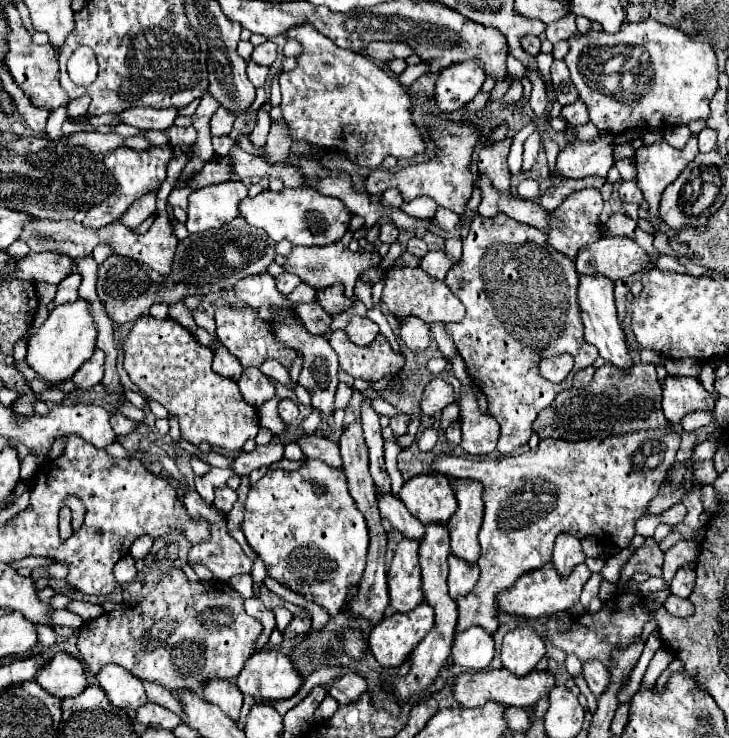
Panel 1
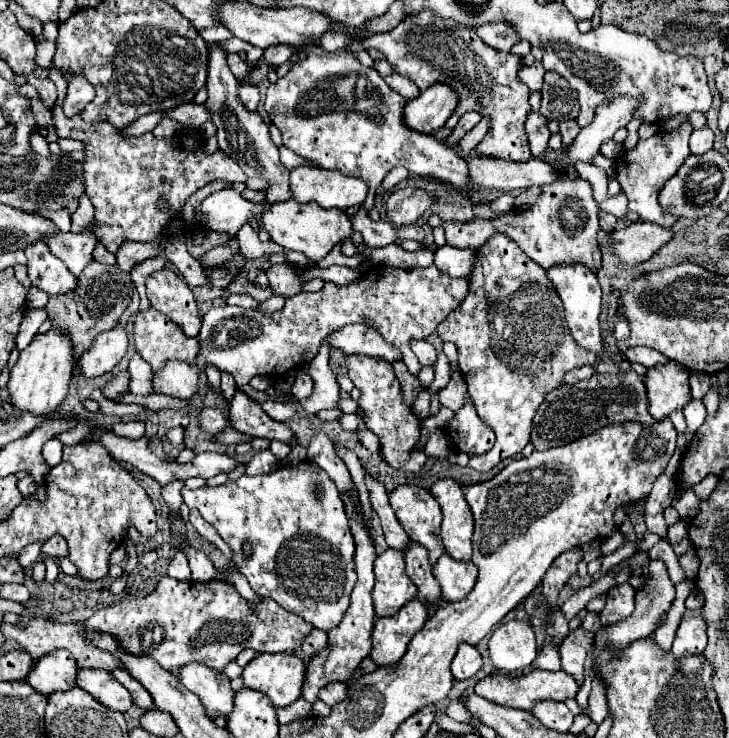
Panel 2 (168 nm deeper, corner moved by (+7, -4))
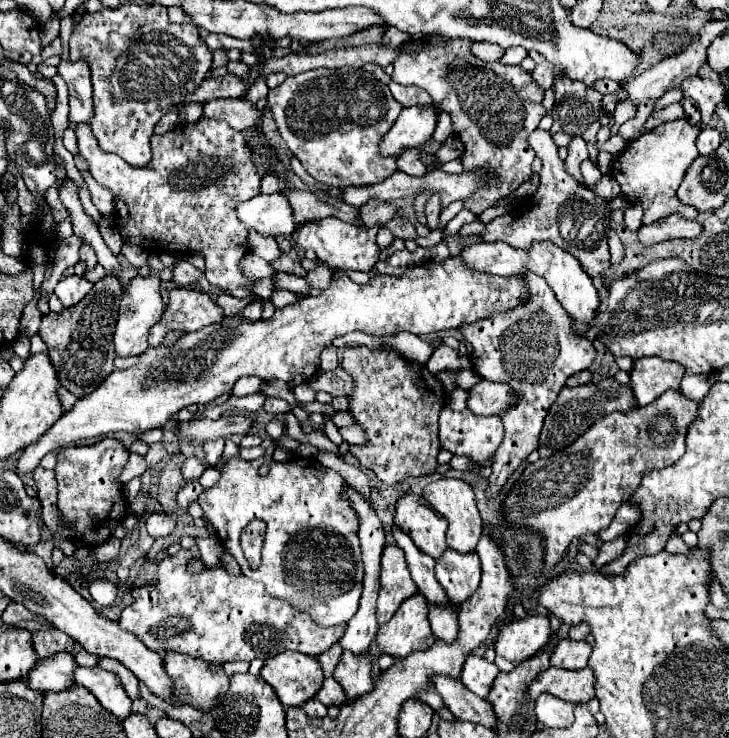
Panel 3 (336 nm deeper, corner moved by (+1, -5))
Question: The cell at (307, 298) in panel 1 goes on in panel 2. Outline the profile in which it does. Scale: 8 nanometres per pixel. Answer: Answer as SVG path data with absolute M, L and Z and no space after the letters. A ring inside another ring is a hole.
M269 297L269 299L265 299L265 301L259 301L257 311L269 315L269 313L275 313L275 311L283 309L283 303L285 303L285 297Z

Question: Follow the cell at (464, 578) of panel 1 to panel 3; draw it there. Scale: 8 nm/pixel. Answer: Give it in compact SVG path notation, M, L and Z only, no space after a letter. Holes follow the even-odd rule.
M447 550L437 560L435 574L439 584L445 588L449 600L453 604L461 604L479 588L481 562L475 552L459 554L455 550Z

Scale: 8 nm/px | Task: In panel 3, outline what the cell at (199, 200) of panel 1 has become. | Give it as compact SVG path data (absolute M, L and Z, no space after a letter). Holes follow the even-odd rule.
M259 194L235 206L237 218L243 220L247 228L257 230L263 236L291 236L295 230L295 220L291 216L291 206L283 194Z

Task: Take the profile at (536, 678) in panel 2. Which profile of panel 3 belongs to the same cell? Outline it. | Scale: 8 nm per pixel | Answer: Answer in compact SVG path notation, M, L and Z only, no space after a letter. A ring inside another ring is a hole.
M551 666L549 670L543 670L541 674L537 674L537 678L529 684L527 696L535 700L543 692L547 692L565 702L581 704L581 702L589 702L595 696L593 682L595 682L595 676L591 668L559 670Z

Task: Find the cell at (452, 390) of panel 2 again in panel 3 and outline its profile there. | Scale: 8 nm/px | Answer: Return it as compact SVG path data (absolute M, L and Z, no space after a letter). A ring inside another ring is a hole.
M481 380L479 384L475 384L473 388L467 390L467 408L473 414L481 414L481 416L497 414L497 412L509 408L515 400L517 400L517 396L511 392L511 388L507 388L507 384L499 384L499 382Z

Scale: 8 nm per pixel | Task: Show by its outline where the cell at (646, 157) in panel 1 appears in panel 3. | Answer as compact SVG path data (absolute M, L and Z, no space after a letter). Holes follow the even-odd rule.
M685 118L663 122L651 132L645 132L641 138L633 140L615 160L613 164L613 176L621 184L623 194L639 204L645 210L643 224L651 224L659 218L679 214L683 218L695 218L699 212L691 206L685 206L677 200L675 190L679 188L689 164L699 156L695 148L695 138L701 132L699 126L693 126Z

